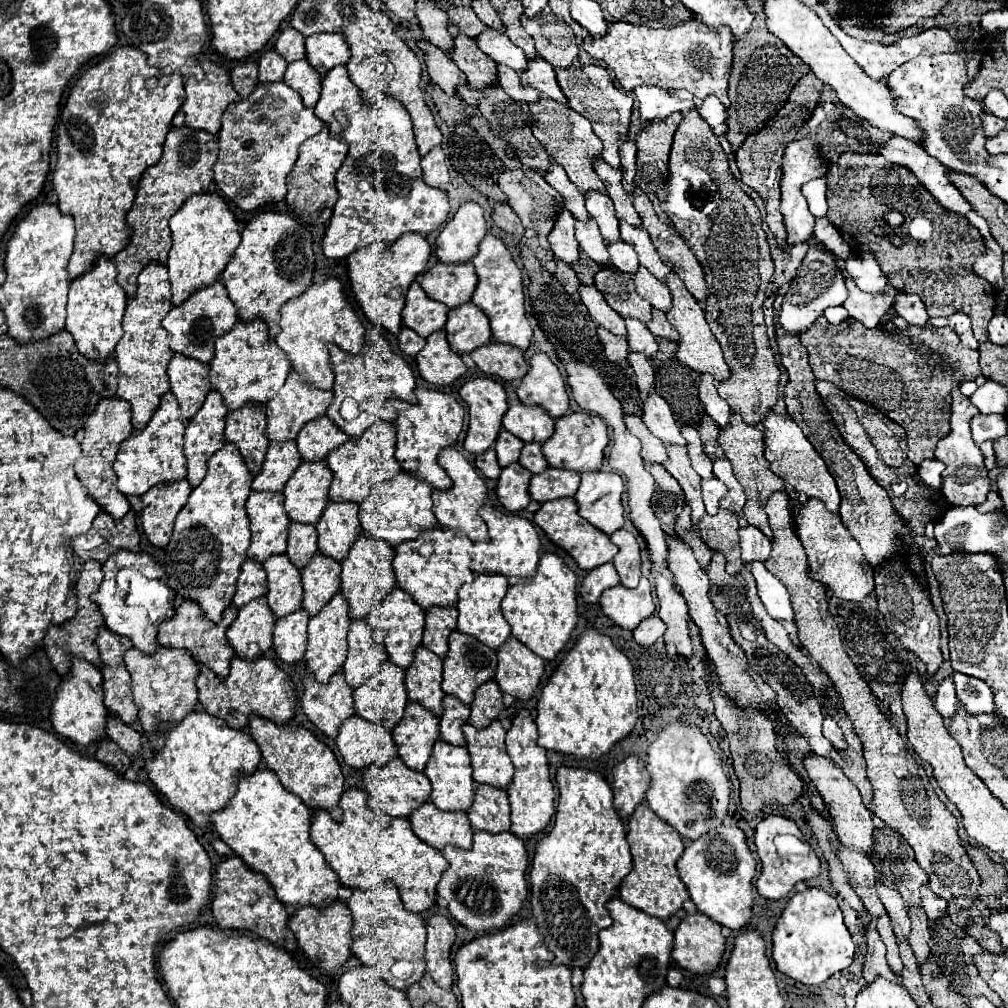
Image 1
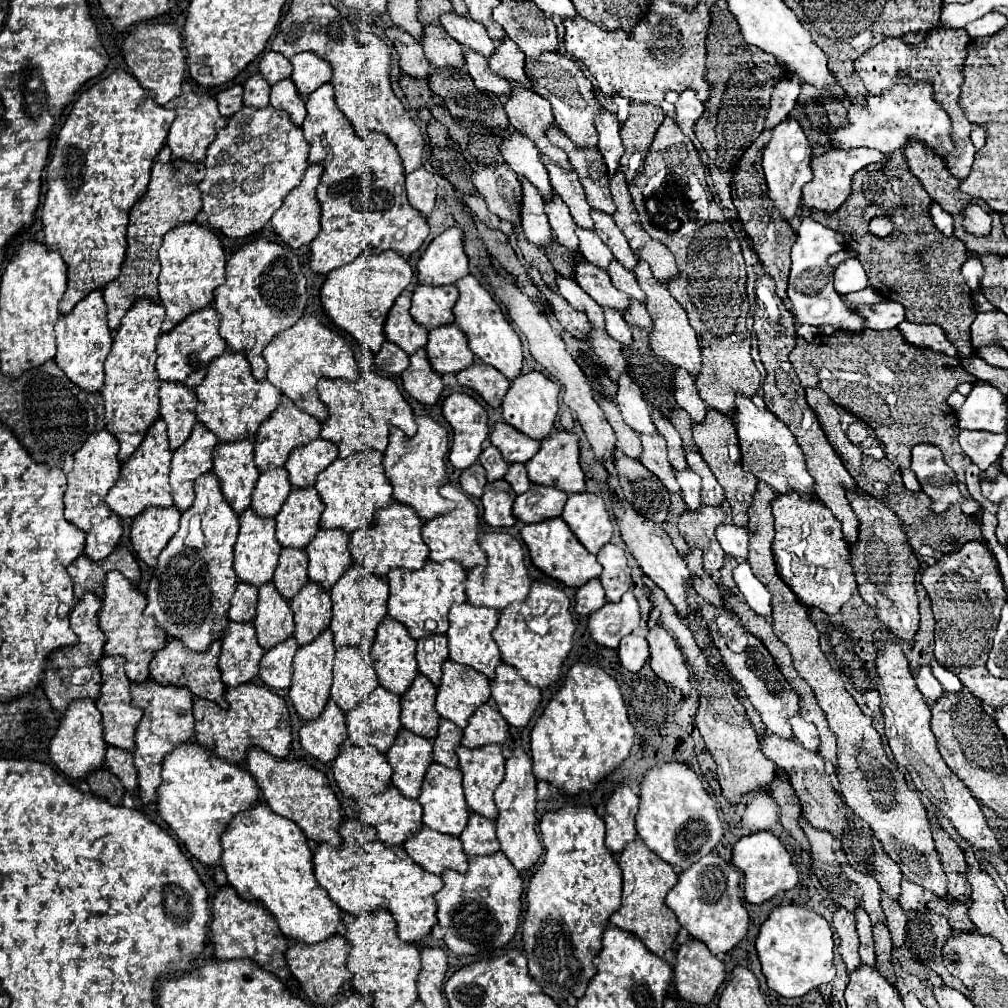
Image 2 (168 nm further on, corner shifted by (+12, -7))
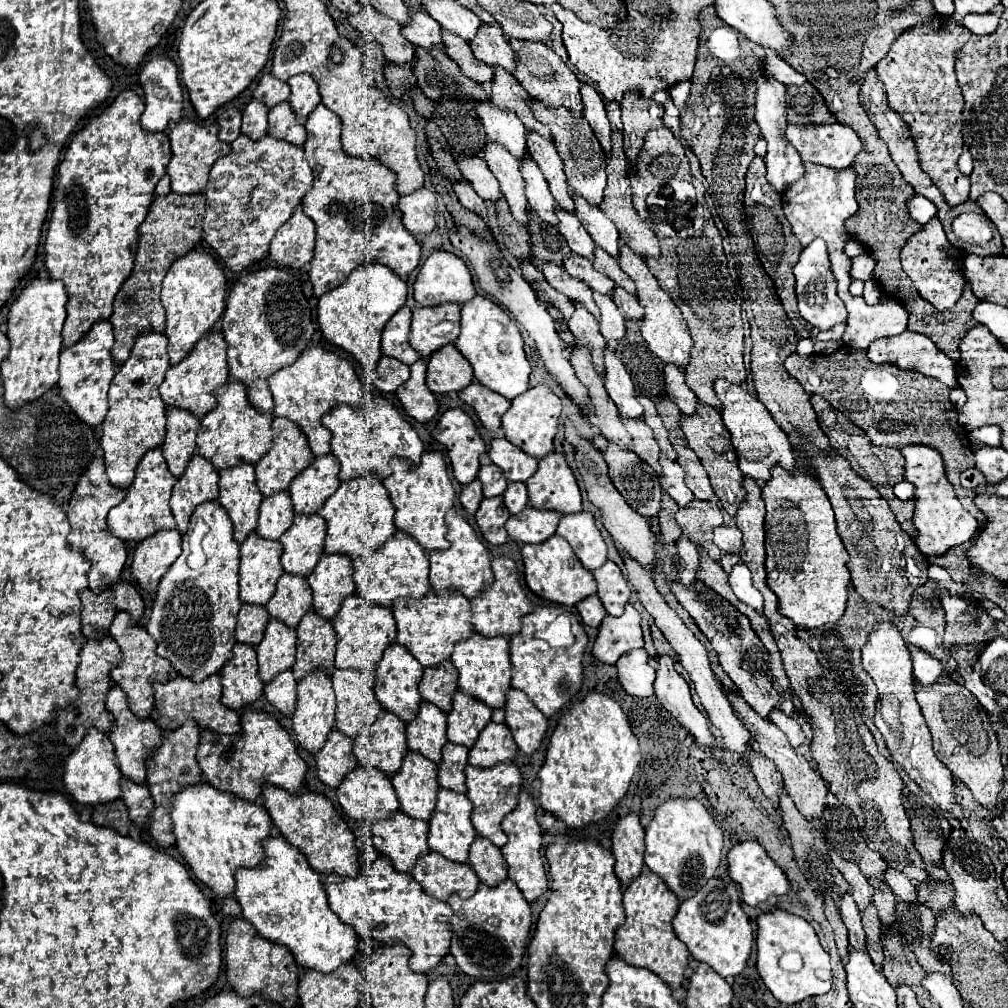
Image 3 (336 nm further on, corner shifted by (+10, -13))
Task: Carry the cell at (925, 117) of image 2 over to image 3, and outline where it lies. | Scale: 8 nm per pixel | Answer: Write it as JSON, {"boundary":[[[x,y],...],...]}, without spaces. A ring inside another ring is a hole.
{"boundary":[[[788,125],[788,141],[798,149],[804,161],[822,163],[828,167],[850,167],[862,151],[862,141],[848,125]]]}

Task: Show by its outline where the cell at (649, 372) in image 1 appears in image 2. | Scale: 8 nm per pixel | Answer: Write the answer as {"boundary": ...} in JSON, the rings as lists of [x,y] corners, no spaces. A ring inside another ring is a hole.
{"boundary":[[[592,325],[590,333],[588,333],[588,341],[592,351],[600,357],[600,361],[606,365],[608,375],[612,377],[612,381],[618,381],[620,373],[626,371],[626,359],[622,355],[622,347],[618,341],[614,341],[606,329],[598,329]]]}

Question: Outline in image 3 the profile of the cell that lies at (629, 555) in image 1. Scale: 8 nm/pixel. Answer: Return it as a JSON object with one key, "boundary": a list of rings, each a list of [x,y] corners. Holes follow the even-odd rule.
{"boundary":[[[606,561],[600,569],[594,571],[594,577],[598,581],[598,597],[604,609],[610,615],[622,615],[630,597],[630,585],[624,579],[620,567],[614,561]]]}

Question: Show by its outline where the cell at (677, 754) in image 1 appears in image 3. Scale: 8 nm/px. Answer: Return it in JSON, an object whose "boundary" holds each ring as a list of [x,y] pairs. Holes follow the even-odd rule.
{"boundary":[[[670,797],[654,811],[644,835],[646,853],[644,863],[650,871],[660,875],[678,899],[692,897],[716,873],[722,857],[724,835],[716,827],[712,815],[698,799]]]}

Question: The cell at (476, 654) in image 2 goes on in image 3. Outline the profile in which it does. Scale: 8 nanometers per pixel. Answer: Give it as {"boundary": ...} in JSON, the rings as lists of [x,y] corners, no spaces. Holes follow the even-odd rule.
{"boundary":[[[472,633],[468,639],[462,639],[454,645],[452,663],[458,669],[458,687],[468,695],[484,701],[488,707],[504,707],[506,691],[510,689],[510,659],[508,659],[508,639],[506,637],[484,637]]]}

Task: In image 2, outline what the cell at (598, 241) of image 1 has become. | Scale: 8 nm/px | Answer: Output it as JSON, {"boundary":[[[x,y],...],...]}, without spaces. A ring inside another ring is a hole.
{"boundary":[[[554,193],[554,197],[550,201],[546,201],[546,215],[550,221],[550,227],[556,235],[556,239],[568,247],[570,251],[578,251],[578,237],[574,233],[574,219],[570,215],[570,211],[566,209],[564,201]]]}

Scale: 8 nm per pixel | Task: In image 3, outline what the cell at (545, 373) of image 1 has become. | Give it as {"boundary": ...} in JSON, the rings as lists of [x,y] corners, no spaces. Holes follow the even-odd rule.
{"boundary":[[[536,385],[536,387],[530,387],[528,391],[524,391],[522,395],[518,395],[516,399],[512,399],[512,407],[502,415],[502,429],[510,443],[514,443],[516,447],[520,447],[526,453],[540,459],[554,451],[552,439],[558,429],[560,413],[562,413],[560,397],[554,395],[548,385]]]}

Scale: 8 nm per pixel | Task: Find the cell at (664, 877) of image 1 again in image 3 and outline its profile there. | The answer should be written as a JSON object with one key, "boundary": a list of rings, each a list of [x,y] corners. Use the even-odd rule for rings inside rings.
{"boundary":[[[644,867],[642,873],[634,877],[624,889],[626,923],[618,927],[614,935],[614,951],[624,957],[624,961],[654,971],[672,989],[678,989],[682,985],[684,969],[688,967],[688,949],[672,929],[672,917],[676,915],[678,905],[678,897],[666,887],[666,883],[656,873]]]}

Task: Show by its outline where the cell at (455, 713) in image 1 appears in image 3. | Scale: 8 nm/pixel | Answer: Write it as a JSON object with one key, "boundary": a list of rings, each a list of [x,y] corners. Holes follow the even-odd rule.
{"boundary":[[[448,741],[442,749],[438,783],[446,789],[466,793],[466,787],[464,787],[464,767],[466,767],[466,763],[468,763],[468,747]]]}

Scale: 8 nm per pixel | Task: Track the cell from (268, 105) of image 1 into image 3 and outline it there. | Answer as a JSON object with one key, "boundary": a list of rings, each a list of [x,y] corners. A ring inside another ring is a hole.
{"boundary":[[[242,133],[230,145],[230,153],[220,157],[210,169],[204,239],[232,271],[242,271],[264,259],[272,237],[288,221],[292,209],[304,199],[312,179],[314,175],[302,147],[276,139],[270,133],[258,141]]]}

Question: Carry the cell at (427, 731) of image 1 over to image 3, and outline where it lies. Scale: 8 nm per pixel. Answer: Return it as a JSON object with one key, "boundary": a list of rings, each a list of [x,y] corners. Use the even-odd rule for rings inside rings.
{"boundary":[[[408,751],[402,759],[402,767],[392,777],[392,785],[396,789],[400,809],[414,817],[428,821],[430,813],[436,805],[436,763],[426,759],[422,753]]]}

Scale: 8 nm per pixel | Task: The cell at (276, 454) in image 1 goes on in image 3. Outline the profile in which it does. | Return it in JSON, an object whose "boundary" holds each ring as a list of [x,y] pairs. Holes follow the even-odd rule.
{"boundary":[[[278,491],[276,495],[264,497],[258,517],[258,535],[264,539],[280,539],[280,535],[292,525],[294,507],[288,491]]]}

